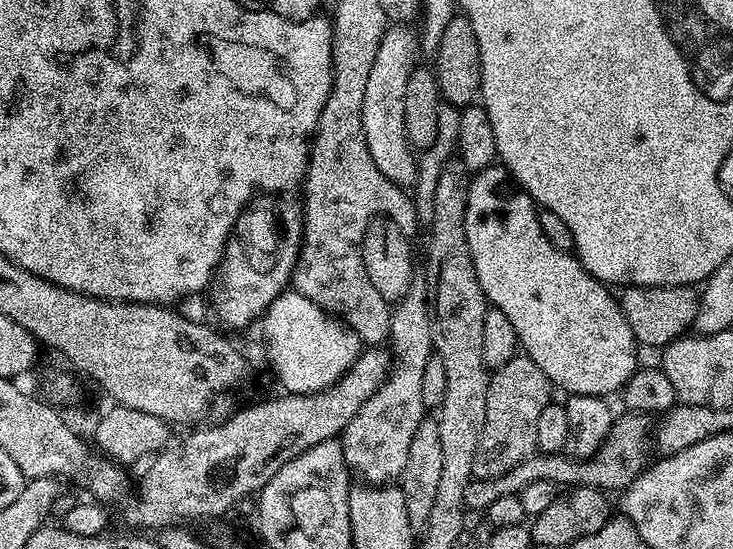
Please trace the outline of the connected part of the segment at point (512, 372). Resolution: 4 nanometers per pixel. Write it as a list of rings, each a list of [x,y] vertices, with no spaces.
[[[526,354],[512,356],[501,368],[491,373],[486,390],[486,422],[478,450],[474,454],[472,475],[478,480],[506,476],[526,458],[537,455],[538,418],[553,399],[553,385]]]

